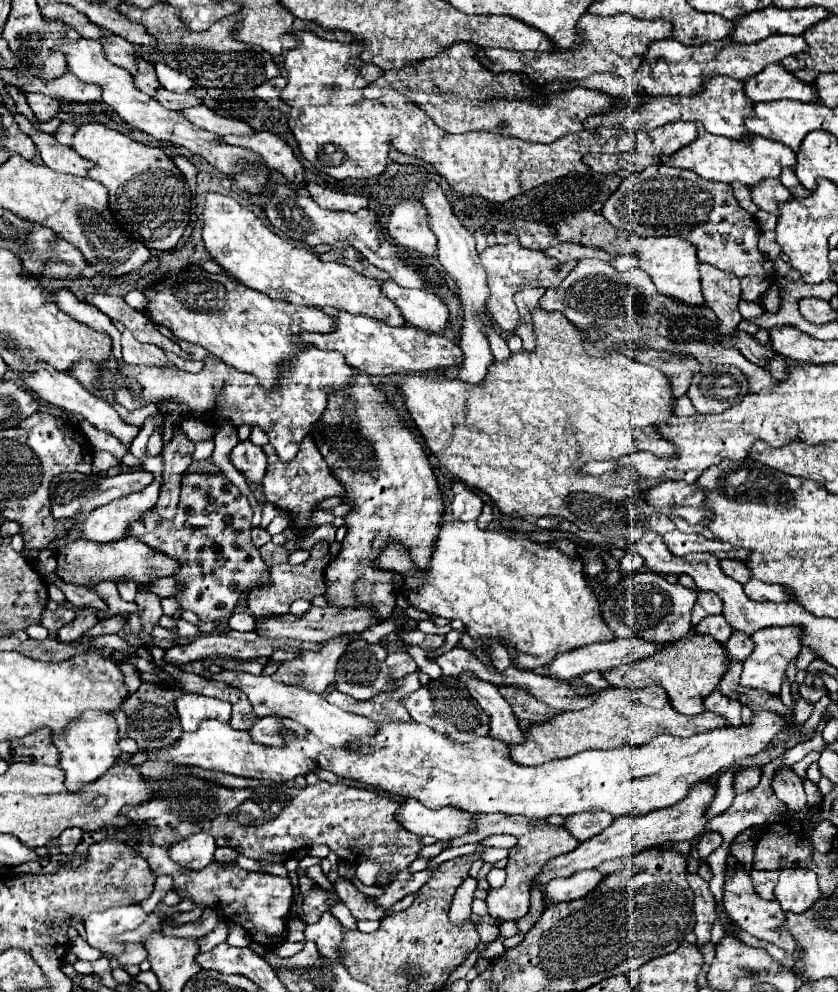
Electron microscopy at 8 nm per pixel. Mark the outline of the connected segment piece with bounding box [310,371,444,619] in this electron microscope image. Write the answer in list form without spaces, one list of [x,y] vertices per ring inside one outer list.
[[[364,371],[356,373],[346,387],[332,391],[332,395],[328,397],[326,411],[312,425],[310,437],[314,439],[318,451],[322,453],[336,481],[344,487],[344,495],[340,497],[342,503],[350,503],[352,507],[352,511],[344,515],[348,533],[342,541],[342,549],[336,561],[332,561],[324,571],[326,599],[336,607],[370,607],[380,615],[380,619],[387,619],[392,615],[392,609],[396,607],[396,593],[402,587],[402,577],[394,571],[390,573],[376,569],[372,561],[388,541],[396,539],[410,549],[410,555],[420,569],[428,567],[432,545],[436,541],[442,523],[444,501],[438,489],[436,475],[428,461],[428,455],[424,453],[422,445],[416,441],[412,429],[400,419],[398,411],[388,403],[386,395],[376,385],[370,383],[368,373]]]

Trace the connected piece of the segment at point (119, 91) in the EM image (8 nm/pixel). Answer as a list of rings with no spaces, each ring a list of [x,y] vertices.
[[[78,39],[74,43],[56,43],[56,47],[52,47],[52,53],[64,53],[66,57],[66,65],[68,65],[68,71],[74,73],[80,81],[84,83],[90,83],[90,85],[96,85],[102,89],[102,101],[112,109],[116,111],[128,125],[152,135],[154,139],[160,139],[160,141],[170,141],[174,145],[182,145],[186,149],[190,149],[192,153],[196,155],[202,155],[208,163],[212,163],[216,169],[220,169],[222,173],[230,175],[238,187],[242,191],[248,191],[248,193],[254,193],[254,195],[260,195],[264,191],[264,187],[270,183],[268,181],[268,167],[264,163],[260,163],[260,157],[258,155],[252,155],[252,151],[248,149],[242,149],[242,147],[234,147],[234,145],[226,145],[226,143],[218,143],[218,137],[214,133],[208,133],[204,129],[198,129],[194,127],[184,115],[180,115],[178,111],[170,111],[170,109],[164,109],[158,101],[154,101],[150,95],[142,93],[140,89],[134,87],[134,81],[132,81],[132,75],[126,71],[126,69],[120,69],[116,65],[112,65],[106,55],[104,55],[104,49],[98,41],[94,39]]]

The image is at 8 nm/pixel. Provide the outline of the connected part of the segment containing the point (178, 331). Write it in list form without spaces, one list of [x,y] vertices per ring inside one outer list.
[[[190,267],[166,273],[156,281],[156,293],[148,289],[146,315],[184,341],[204,347],[210,355],[218,357],[226,365],[252,373],[264,387],[276,385],[278,365],[290,359],[304,345],[298,339],[300,331],[328,333],[334,329],[332,317],[318,307],[300,307],[248,289],[226,275],[208,275],[202,271],[202,279],[194,277]]]

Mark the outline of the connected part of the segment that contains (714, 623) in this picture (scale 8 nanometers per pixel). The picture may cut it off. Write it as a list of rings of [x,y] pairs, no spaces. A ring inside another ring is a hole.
[[[708,615],[704,621],[700,621],[696,627],[694,627],[696,633],[702,633],[702,635],[710,635],[714,637],[718,643],[726,643],[728,637],[732,635],[732,629],[730,625],[724,621],[722,615]]]

